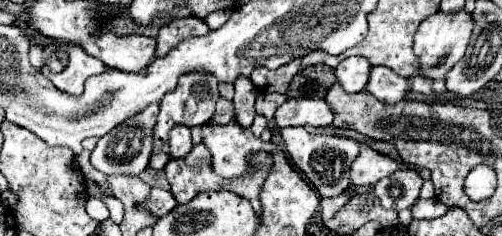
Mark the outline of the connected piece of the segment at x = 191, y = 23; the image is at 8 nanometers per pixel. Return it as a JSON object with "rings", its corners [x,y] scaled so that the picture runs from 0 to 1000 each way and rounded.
{"rings":[[[392,72],[341,81],[337,97],[329,97],[317,123],[309,242],[329,242],[349,191],[357,191],[357,174],[369,174],[373,157],[408,148],[412,131],[416,131],[416,114],[408,106],[408,89],[404,81],[392,81]]]}

